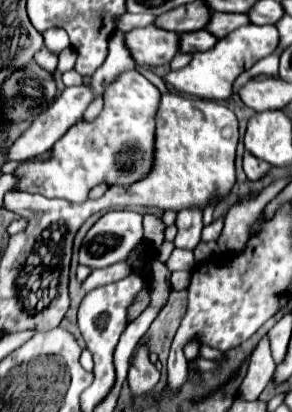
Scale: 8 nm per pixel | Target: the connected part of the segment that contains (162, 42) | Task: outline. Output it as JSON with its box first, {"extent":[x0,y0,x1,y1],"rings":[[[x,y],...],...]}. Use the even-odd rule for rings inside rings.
{"extent":[125,25,179,67],"rings":[[[149,25],[125,33],[125,47],[137,65],[157,67],[175,57],[179,51],[179,35]]]}

